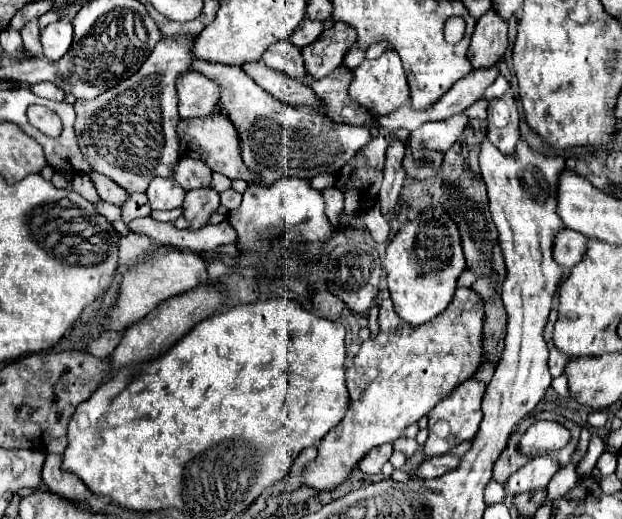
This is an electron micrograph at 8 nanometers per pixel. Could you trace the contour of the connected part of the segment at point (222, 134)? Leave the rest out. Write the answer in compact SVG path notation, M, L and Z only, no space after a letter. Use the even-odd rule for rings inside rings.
M215 111L213 115L209 115L205 119L185 119L179 123L177 133L179 133L180 139L181 158L201 159L211 167L211 171L221 173L229 179L243 179L247 183L255 181L255 175L241 161L237 131L235 131L233 123L229 121L229 117L223 115L221 111L219 113Z

